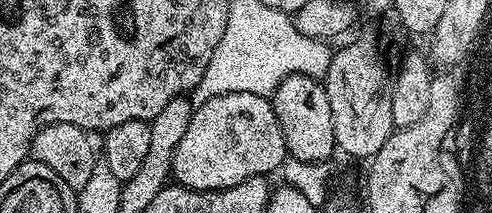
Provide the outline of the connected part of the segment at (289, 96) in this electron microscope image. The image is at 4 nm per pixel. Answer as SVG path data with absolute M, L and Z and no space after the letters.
M288 76L273 91L271 99L275 118L279 118L279 126L283 130L286 153L301 162L325 164L337 148L337 139L331 122L331 102L327 102L324 83L315 76Z

